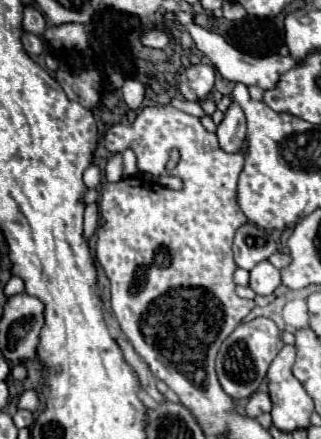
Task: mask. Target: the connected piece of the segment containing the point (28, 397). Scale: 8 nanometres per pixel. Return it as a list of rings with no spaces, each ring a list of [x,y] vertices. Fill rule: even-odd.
[[[33,388],[25,390],[25,392],[19,396],[19,408],[27,408],[27,410],[35,412],[39,406],[41,406],[41,398],[39,398],[39,394],[37,394]]]

